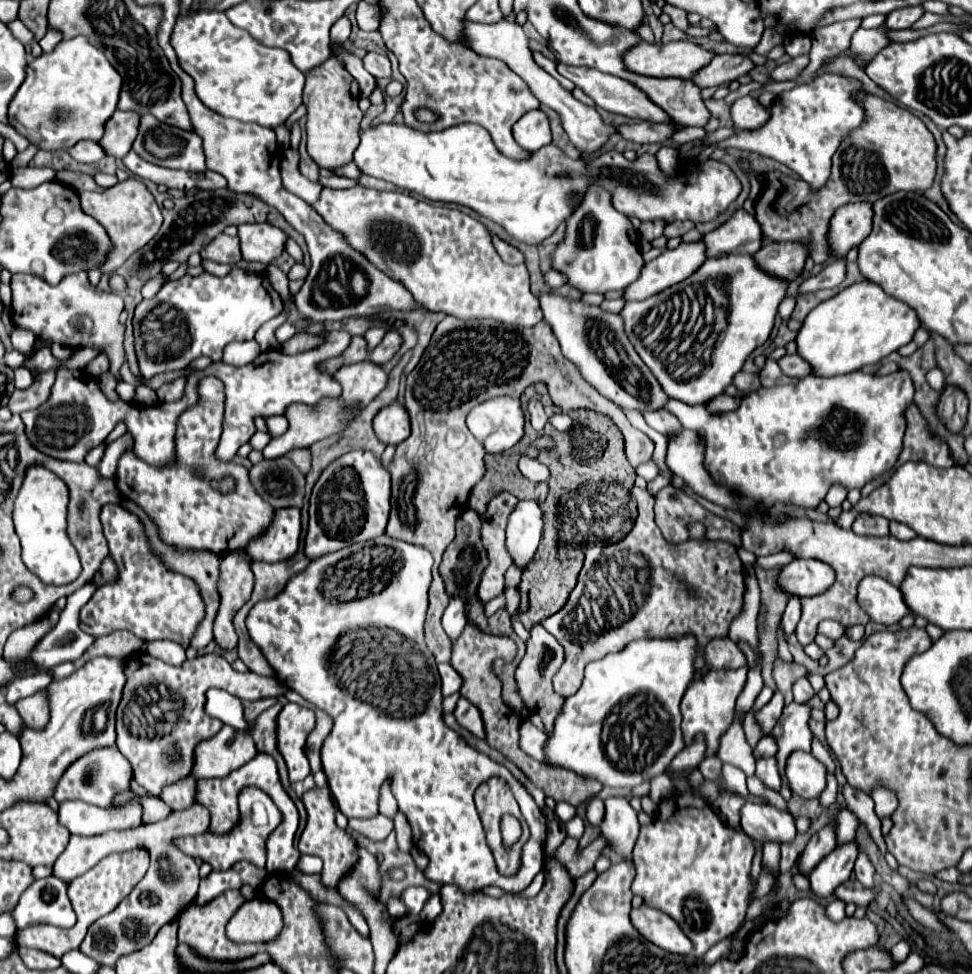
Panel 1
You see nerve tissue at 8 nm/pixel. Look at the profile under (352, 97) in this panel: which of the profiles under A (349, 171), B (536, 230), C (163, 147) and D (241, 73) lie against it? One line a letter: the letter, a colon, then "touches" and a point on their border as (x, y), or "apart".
A: touches (341, 166)
B: touches (357, 145)
C: apart
D: touches (303, 89)

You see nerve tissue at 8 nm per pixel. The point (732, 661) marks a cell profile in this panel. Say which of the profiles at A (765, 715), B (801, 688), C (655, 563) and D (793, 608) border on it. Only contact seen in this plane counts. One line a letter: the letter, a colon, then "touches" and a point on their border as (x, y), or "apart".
A: apart
B: apart
C: touches (706, 648)
D: apart

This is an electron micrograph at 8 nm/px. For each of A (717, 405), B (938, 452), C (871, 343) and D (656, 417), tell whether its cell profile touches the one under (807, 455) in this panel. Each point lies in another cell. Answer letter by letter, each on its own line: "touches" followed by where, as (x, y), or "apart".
A: touches (722, 412)
B: touches (903, 438)
C: touches (834, 375)
D: touches (676, 417)

